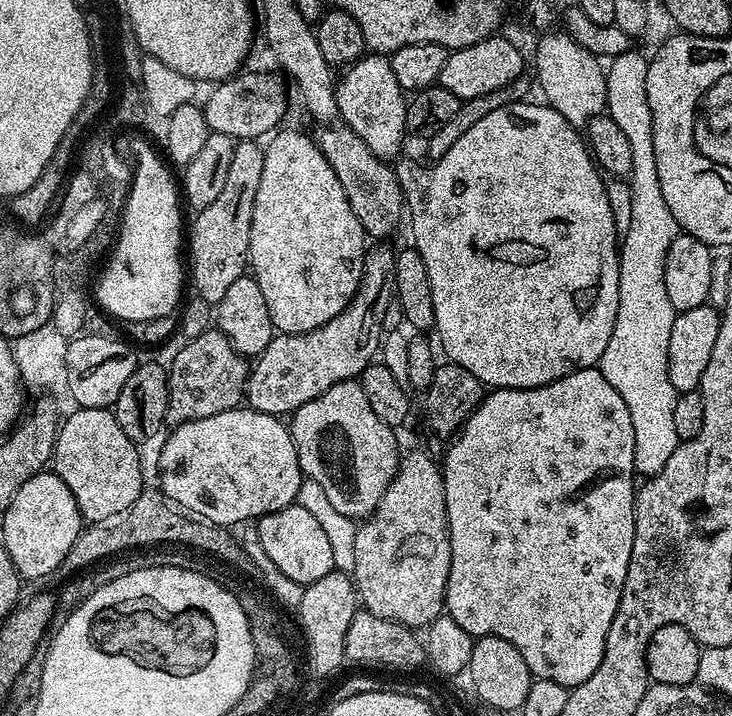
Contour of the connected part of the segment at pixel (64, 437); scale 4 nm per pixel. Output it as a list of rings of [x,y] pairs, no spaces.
[[[80,408],[59,425],[50,468],[62,482],[66,482],[66,486],[70,486],[70,494],[74,494],[74,502],[78,502],[81,517],[93,524],[102,522],[102,518],[122,514],[122,510],[134,506],[134,498],[145,490],[140,452],[133,440],[126,438],[122,426],[118,426],[115,411]]]

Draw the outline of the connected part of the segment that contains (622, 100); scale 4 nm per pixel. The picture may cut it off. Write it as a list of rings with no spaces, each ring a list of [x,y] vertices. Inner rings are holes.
[[[633,55],[631,58],[628,56],[617,56],[615,59],[611,61],[612,64],[609,66],[607,65],[606,68],[606,98],[607,98],[607,107],[606,112],[607,115],[612,116],[614,122],[618,124],[619,129],[622,130],[622,134],[626,134],[626,138],[630,142],[630,155],[634,158],[634,162],[632,163],[632,174],[630,177],[630,183],[632,183],[632,193],[628,196],[628,229],[623,229],[622,232],[622,239],[619,241],[618,247],[620,249],[620,277],[618,278],[618,302],[620,305],[618,306],[618,314],[614,318],[614,334],[610,334],[610,342],[606,342],[606,350],[602,354],[602,358],[599,362],[599,369],[600,373],[606,378],[606,382],[610,382],[610,386],[614,386],[614,390],[618,390],[618,394],[622,394],[622,402],[626,402],[626,410],[630,410],[630,422],[634,422],[634,466],[636,467],[636,472],[641,475],[641,477],[644,478],[651,478],[656,475],[662,470],[662,466],[666,466],[666,462],[668,459],[670,459],[670,454],[674,454],[674,450],[678,445],[680,444],[680,439],[678,438],[678,434],[676,431],[674,431],[674,402],[676,401],[676,397],[678,395],[675,386],[670,382],[670,370],[668,369],[668,351],[670,350],[670,330],[674,326],[674,318],[676,317],[676,311],[674,310],[674,306],[670,306],[670,297],[666,294],[666,266],[664,263],[666,262],[666,254],[670,250],[670,242],[674,242],[674,238],[676,236],[681,235],[680,227],[678,226],[678,222],[674,218],[674,214],[670,214],[670,206],[666,206],[666,198],[662,198],[662,186],[658,186],[658,170],[656,169],[656,163],[654,162],[654,138],[652,137],[652,119],[650,118],[650,102],[646,98],[646,74],[648,73],[648,60],[645,59],[645,57],[640,57]]]

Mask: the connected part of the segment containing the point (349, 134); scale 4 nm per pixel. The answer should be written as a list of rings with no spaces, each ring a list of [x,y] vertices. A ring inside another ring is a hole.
[[[334,124],[324,126],[318,135],[318,143],[326,162],[330,162],[330,170],[338,182],[342,182],[342,190],[346,190],[346,202],[350,202],[350,210],[358,214],[358,222],[364,228],[368,238],[388,238],[388,235],[400,224],[400,215],[405,215],[406,207],[403,192],[400,189],[396,169],[387,160],[380,160],[372,153],[370,146],[354,134],[347,125]]]

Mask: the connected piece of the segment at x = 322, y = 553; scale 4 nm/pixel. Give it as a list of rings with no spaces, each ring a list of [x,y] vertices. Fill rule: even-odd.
[[[298,503],[291,504],[289,508],[283,508],[277,512],[272,512],[268,516],[262,516],[255,521],[254,528],[260,535],[260,548],[264,551],[264,556],[285,576],[288,580],[293,580],[299,586],[307,586],[318,582],[318,578],[326,578],[336,568],[334,562],[334,550],[322,530],[322,526],[302,506]]]

